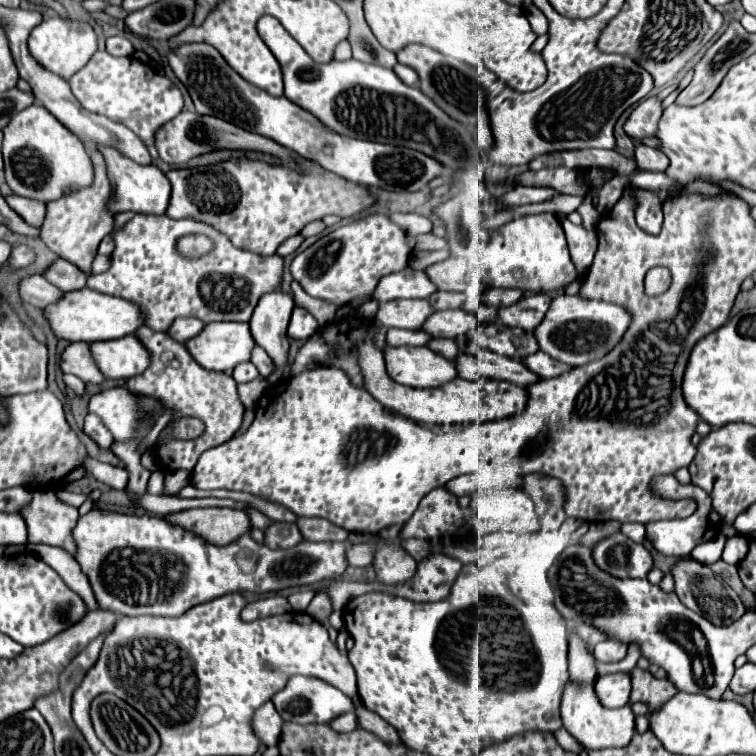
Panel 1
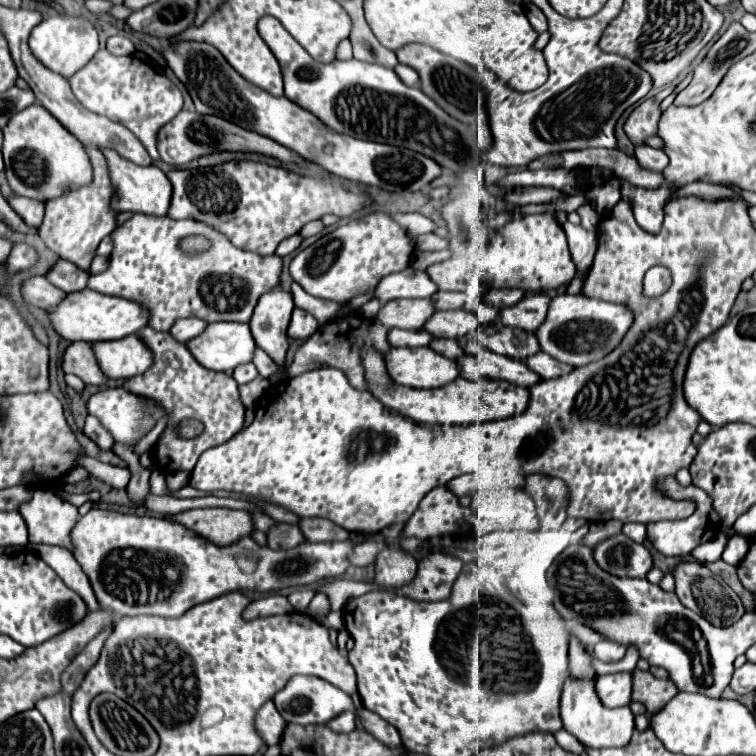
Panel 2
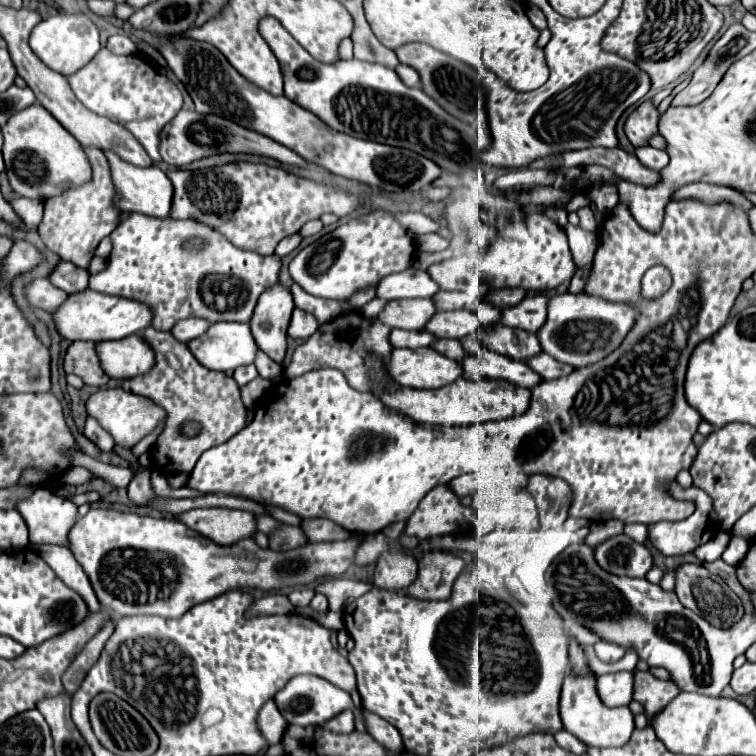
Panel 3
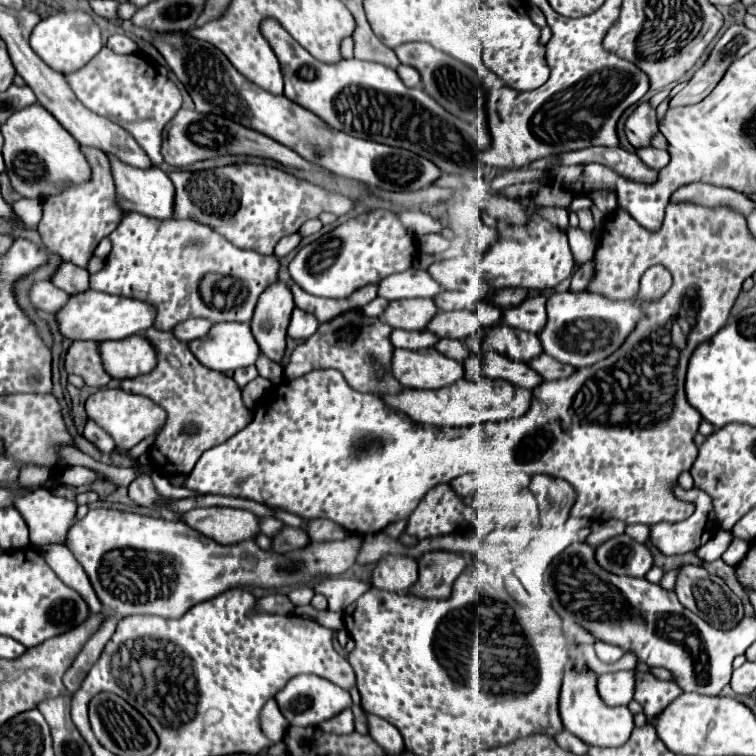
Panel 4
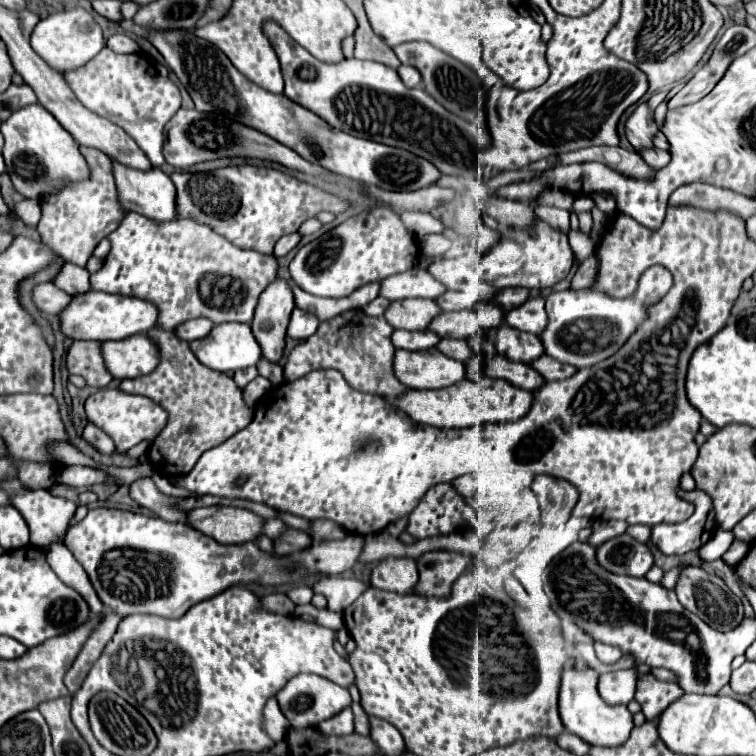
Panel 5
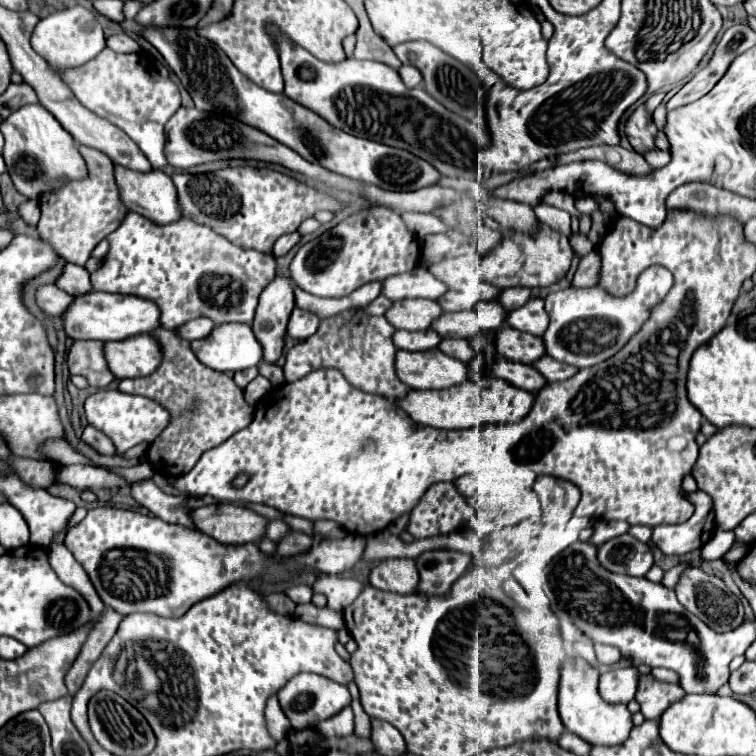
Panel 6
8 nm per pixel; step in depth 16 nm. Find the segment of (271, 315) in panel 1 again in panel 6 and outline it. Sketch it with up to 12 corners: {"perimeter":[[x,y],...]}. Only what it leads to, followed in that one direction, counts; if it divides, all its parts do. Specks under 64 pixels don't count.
{"perimeter":[[290,278],[260,294],[252,330],[266,362],[282,356],[294,308]]}

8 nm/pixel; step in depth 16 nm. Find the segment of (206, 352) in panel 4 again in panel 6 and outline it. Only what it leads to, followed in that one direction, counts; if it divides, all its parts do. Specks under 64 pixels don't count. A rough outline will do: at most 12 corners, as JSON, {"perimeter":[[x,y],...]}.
{"perimeter":[[218,324],[190,344],[218,372],[258,366],[262,346],[250,324]]}

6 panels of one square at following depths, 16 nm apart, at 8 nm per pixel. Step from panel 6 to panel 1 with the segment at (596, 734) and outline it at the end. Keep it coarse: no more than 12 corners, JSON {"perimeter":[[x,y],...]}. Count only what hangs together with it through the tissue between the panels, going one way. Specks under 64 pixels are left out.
{"perimeter":[[566,684],[564,728],[584,750],[628,746],[630,706],[608,710],[592,686]]}

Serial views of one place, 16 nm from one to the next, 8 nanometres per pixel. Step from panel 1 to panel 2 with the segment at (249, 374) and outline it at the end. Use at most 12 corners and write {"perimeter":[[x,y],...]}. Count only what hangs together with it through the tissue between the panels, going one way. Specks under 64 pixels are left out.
{"perimeter":[[240,364],[234,370],[234,380],[246,384],[258,376],[254,364]]}

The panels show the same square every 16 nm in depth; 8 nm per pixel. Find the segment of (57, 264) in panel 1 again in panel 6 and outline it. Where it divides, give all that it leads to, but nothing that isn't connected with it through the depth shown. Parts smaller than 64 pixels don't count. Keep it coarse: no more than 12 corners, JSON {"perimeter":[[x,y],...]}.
{"perimeter":[[66,264],[56,286],[70,296],[92,290],[86,268]]}

